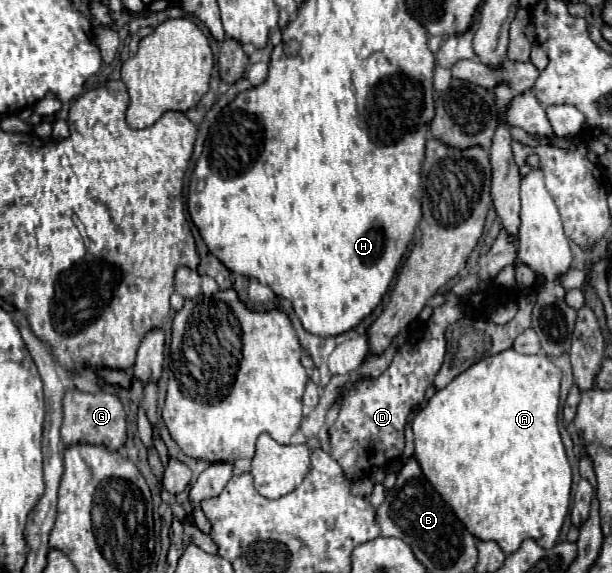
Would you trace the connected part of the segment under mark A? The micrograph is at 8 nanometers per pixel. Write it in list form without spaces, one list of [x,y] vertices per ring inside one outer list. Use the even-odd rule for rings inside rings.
[[[509,348],[461,372],[413,420],[415,458],[431,486],[475,538],[497,542],[505,554],[515,552],[525,538],[553,548],[569,512],[572,469],[557,426],[559,382],[561,370],[545,352],[527,356]]]

